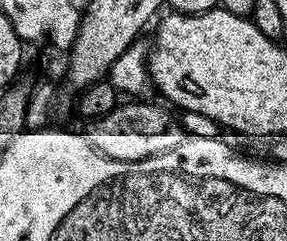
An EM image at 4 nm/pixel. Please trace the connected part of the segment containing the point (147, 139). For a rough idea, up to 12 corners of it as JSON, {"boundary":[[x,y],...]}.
{"boundary":[[124,102],[91,124],[114,161],[142,161],[186,138],[167,106]]}

